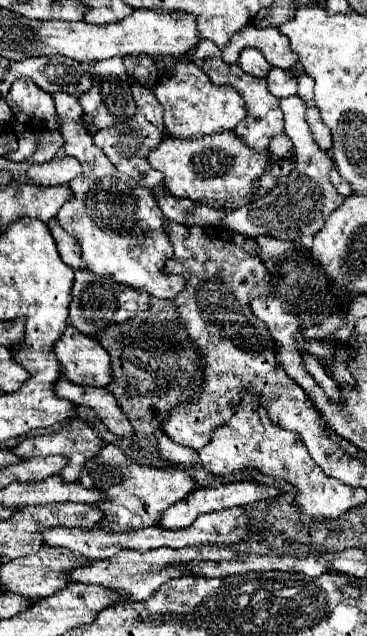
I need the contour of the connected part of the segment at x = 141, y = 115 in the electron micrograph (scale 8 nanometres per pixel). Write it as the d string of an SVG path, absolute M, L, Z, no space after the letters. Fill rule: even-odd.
M130 81L130 83L132 83L132 93L136 97L136 113L132 115L132 119L128 119L120 127L112 127L112 129L104 129L104 131L94 131L92 139L94 139L96 147L100 147L106 153L106 157L114 163L116 169L120 169L122 173L126 173L132 179L136 179L142 187L150 187L152 189L152 187L162 183L164 175L160 175L156 169L152 169L148 165L146 157L148 157L148 153L152 149L156 149L160 145L160 141L164 137L162 135L164 133L164 123L162 123L164 111L160 109L160 103L156 101L152 91L144 89L142 85L138 85L134 81Z

